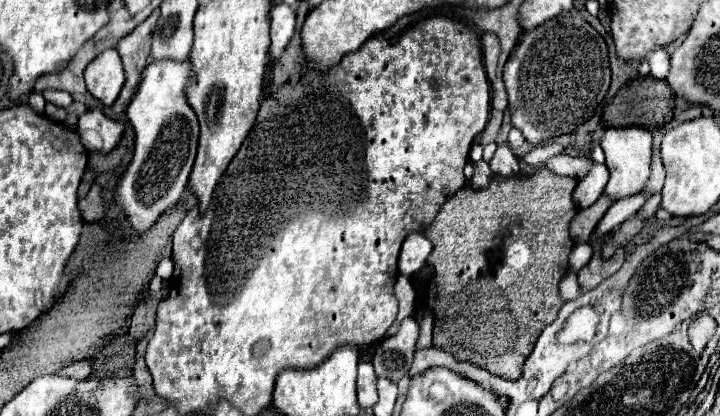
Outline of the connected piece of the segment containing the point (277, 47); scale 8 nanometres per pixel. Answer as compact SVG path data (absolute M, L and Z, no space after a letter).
M278 4L272 6L270 10L270 56L272 58L280 58L284 48L288 46L292 34L294 34L294 26L296 26L296 12L286 6L286 4Z

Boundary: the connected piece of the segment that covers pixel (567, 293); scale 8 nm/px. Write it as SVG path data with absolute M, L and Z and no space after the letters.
M568 272L562 282L560 282L560 296L568 302L568 300L574 300L580 296L580 286L578 286L578 280L576 280L576 274L574 272Z

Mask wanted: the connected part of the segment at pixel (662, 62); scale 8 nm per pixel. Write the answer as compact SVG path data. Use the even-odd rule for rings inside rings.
M656 48L646 58L650 62L650 76L654 76L658 80L664 80L668 76L668 70L670 70L670 54L668 54L668 50L666 48Z

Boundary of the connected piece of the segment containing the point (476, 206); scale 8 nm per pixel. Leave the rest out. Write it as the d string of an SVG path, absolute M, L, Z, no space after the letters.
M540 168L534 176L524 178L494 176L488 188L462 188L446 200L434 224L424 232L434 246L428 264L436 268L436 296L430 294L428 298L428 306L434 312L434 346L454 352L458 360L470 360L472 364L490 368L490 372L498 372L498 376L502 376L502 372L522 372L522 356L502 356L502 352L498 352L498 340L506 336L502 324L506 324L506 312L510 312L510 296L506 296L510 288L506 288L506 280L498 276L498 268L502 268L502 244L506 244L506 236L522 236L522 260L568 260L574 248L568 228L578 212L572 202L574 188L574 178Z

